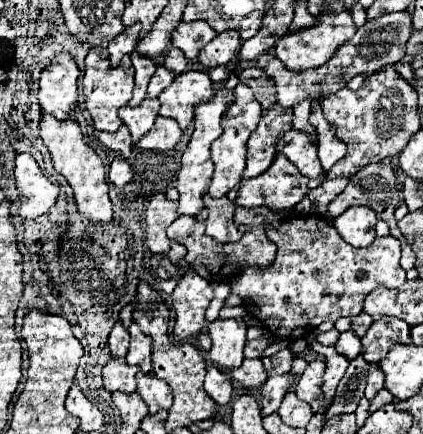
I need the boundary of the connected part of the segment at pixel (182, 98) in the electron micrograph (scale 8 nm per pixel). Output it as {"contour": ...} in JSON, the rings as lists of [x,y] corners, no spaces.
{"contour":[[[188,70],[178,74],[174,82],[160,92],[160,116],[174,118],[182,130],[186,130],[194,118],[194,108],[208,102],[212,92],[210,74],[200,70]]]}

